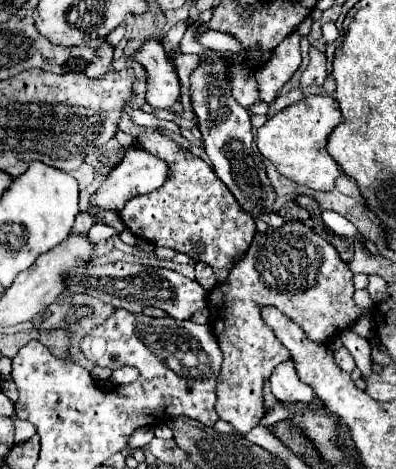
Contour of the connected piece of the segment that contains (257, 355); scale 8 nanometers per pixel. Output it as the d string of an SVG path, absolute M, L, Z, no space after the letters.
M287 220L281 228L267 228L267 232L257 232L249 250L245 252L245 258L237 262L229 270L229 276L225 282L219 282L209 294L207 294L207 308L211 312L211 330L219 342L219 348L223 352L223 364L217 378L217 404L215 410L221 420L233 424L233 428L239 434L247 434L251 428L255 428L261 422L261 416L265 416L265 400L263 400L263 384L269 380L271 372L285 360L289 360L289 350L279 344L271 328L265 328L265 322L261 320L261 308L275 306L285 316L293 318L293 322L313 340L315 344L329 346L331 338L341 336L349 326L353 326L363 316L373 316L373 308L363 310L353 302L353 272L347 268L347 264L339 258L335 246L331 246L327 240L323 240L319 234L313 232L311 226L301 224L299 220Z

